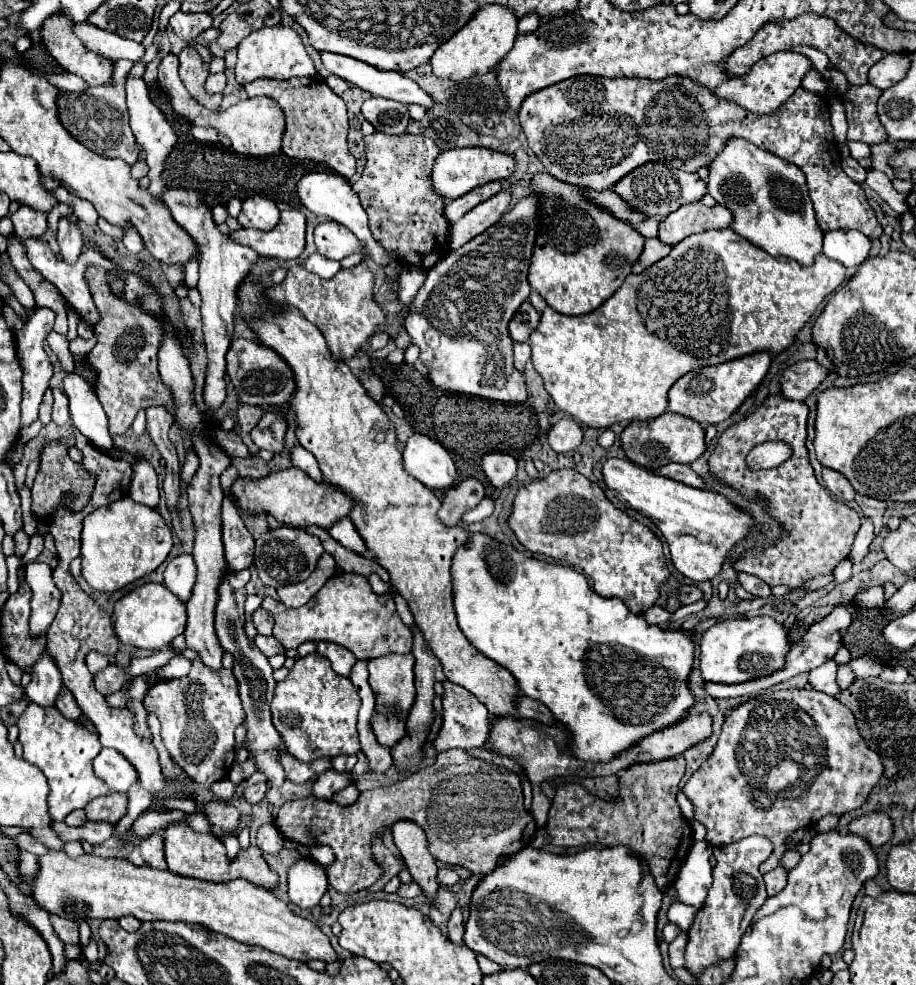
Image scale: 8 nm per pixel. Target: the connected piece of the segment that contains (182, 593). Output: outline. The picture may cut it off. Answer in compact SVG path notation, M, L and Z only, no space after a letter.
M180 554L170 560L164 570L164 586L172 590L180 600L188 602L192 584L196 582L196 564L190 554Z

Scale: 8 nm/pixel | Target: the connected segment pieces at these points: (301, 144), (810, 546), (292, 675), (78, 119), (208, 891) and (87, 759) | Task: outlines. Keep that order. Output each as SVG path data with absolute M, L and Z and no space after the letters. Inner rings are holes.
M292 78L284 82L256 80L252 84L246 84L244 88L248 96L268 96L280 104L286 116L286 130L282 136L282 152L286 156L298 160L324 162L344 178L350 178L356 172L356 160L346 144L348 134L346 104L324 82L318 82L314 78Z
M780 394L768 396L754 414L750 414L744 422L730 426L718 438L718 444L708 458L710 474L716 480L734 488L748 500L762 496L768 502L766 512L770 518L782 524L782 536L776 544L764 550L746 550L734 562L736 570L754 574L768 586L786 584L798 588L818 574L830 574L838 562L848 558L854 536L860 528L858 512L848 504L830 498L814 476L806 450L806 418L808 406L804 402L790 402ZM770 440L782 440L790 444L794 450L790 460L772 470L750 470L746 466L748 452L756 444Z
M318 652L296 660L288 676L276 684L274 700L270 704L272 724L284 740L284 748L300 762L360 752L356 730L358 708L360 696L356 694L350 678L336 674L330 668L328 658Z
M118 60L114 84L88 88L84 92L60 92L60 96L56 100L58 118L60 118L62 126L78 142L82 142L86 148L90 148L92 152L96 152L104 158L122 158L126 164L134 164L140 154L140 150L136 148L136 140L132 136L130 124L128 124L128 108L126 108L126 100L124 100L124 84L122 84L122 80L126 80L126 76L134 64L135 62L128 62L128 60ZM68 108L76 108L70 122L68 122Z
M50 850L40 858L40 872L32 880L32 892L40 908L74 922L92 918L118 920L122 916L134 916L142 922L190 922L200 924L210 932L224 934L236 942L262 946L300 962L318 958L328 964L336 960L336 952L330 946L328 936L322 934L318 926L290 912L290 908L264 886L252 884L244 878L216 884L184 878L150 866L134 866L124 858L98 858L92 854L68 858L62 850Z
M34 702L18 718L24 760L38 766L48 780L48 814L52 820L64 820L72 810L84 808L98 796L108 796L110 788L94 774L92 760L100 752L98 734L88 732L80 722L64 718L56 706L38 706Z

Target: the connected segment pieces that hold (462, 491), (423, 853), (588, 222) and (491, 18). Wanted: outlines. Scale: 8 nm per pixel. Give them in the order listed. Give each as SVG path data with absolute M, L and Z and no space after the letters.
M466 478L458 486L450 488L442 500L442 508L438 510L438 518L446 526L460 524L460 518L464 512L472 510L480 504L480 500L486 496L484 484L476 478Z
M400 820L400 824L394 824L392 832L390 830L382 832L382 842L396 856L400 850L400 854L408 866L408 869L404 869L399 874L401 884L414 880L420 886L422 894L430 898L430 906L436 906L436 892L438 892L436 872L438 872L438 866L436 866L436 860L432 860L432 856L428 856L424 830L418 824L412 824L408 820Z
M536 174L532 186L534 186L534 194L544 196L544 200L552 200L552 204L544 204L540 212L540 220L544 228L540 228L540 236L536 238L528 282L532 290L538 292L552 310L568 316L588 314L596 310L600 304L604 304L620 288L624 278L632 272L632 264L642 254L646 238L640 232L636 232L630 224L624 224L622 220L618 222L614 216L608 216L608 212L600 212L596 204L588 204L588 200L580 196L578 186L560 182L550 174Z
M496 4L492 8L482 8L480 12L476 12L476 20L472 20L468 28L462 28L456 36L452 36L452 40L444 42L434 52L430 60L434 76L458 82L476 74L490 72L512 48L516 40L516 24L518 20L516 16L512 16L512 12L508 12L508 8L500 8Z

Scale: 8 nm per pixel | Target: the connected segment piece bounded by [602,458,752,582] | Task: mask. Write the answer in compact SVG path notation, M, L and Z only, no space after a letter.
M626 458L606 460L602 474L606 486L616 492L622 504L650 518L664 532L674 568L692 582L712 580L720 574L728 550L750 534L752 518L720 494L684 486L676 480L664 480L664 476L652 476L652 472Z

